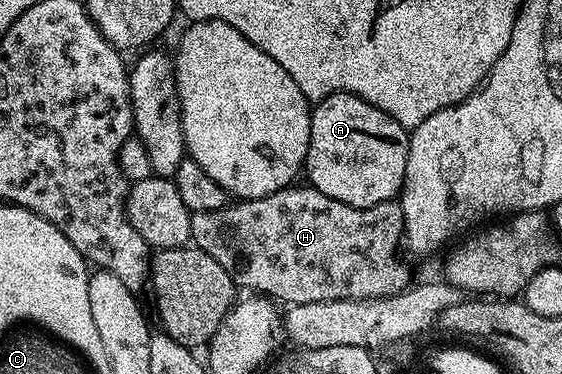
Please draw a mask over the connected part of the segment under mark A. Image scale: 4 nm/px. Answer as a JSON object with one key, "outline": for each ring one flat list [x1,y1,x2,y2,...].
{"outline":[[340,90,316,103,311,110,311,140,303,174,308,185,315,187,323,196,339,200,351,208,375,208,375,204,394,201,401,193,401,185,407,172,407,152,410,131,399,125,387,112,367,104,357,94]]}

